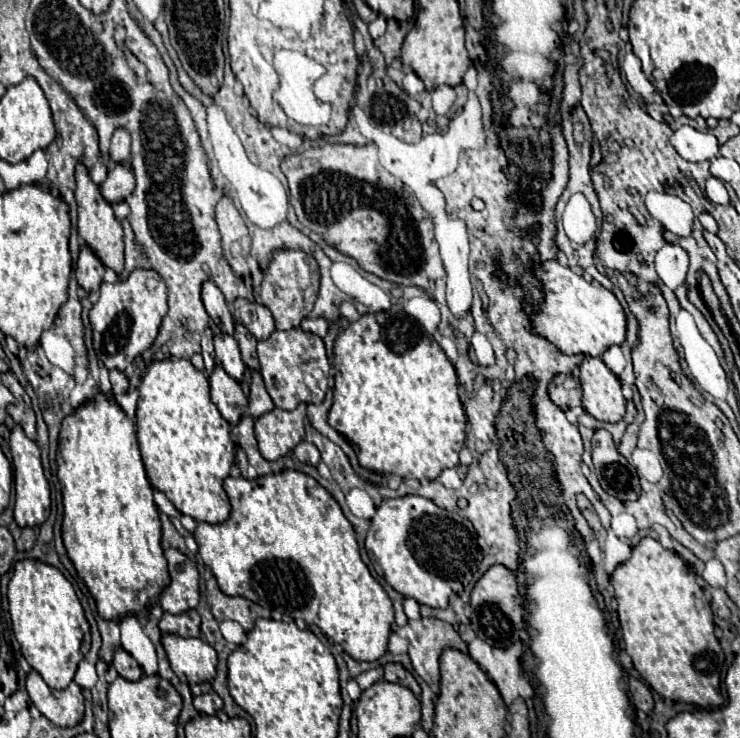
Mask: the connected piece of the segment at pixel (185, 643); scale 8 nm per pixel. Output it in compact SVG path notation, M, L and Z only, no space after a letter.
M168 634L162 638L168 662L180 682L194 686L212 682L216 676L216 650L202 638L180 638Z

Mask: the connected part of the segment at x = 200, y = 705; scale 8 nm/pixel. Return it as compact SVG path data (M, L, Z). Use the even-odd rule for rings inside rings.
M208 692L208 694L202 694L202 696L196 696L194 698L194 708L202 714L216 714L218 710L222 710L222 698L216 694L216 692Z

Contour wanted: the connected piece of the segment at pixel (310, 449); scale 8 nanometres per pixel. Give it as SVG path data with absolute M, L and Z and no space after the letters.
M300 442L300 444L296 446L296 450L294 450L294 456L296 456L300 462L312 464L312 466L318 466L318 462L320 462L320 452L318 452L318 448L316 448L314 444L310 444L310 442Z

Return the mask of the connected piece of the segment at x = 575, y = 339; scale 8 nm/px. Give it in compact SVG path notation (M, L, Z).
M556 260L532 262L530 272L542 284L544 300L534 304L522 300L522 310L530 320L530 332L546 338L564 354L602 356L612 344L622 344L626 338L626 316L616 296L596 282L586 282L580 274Z

